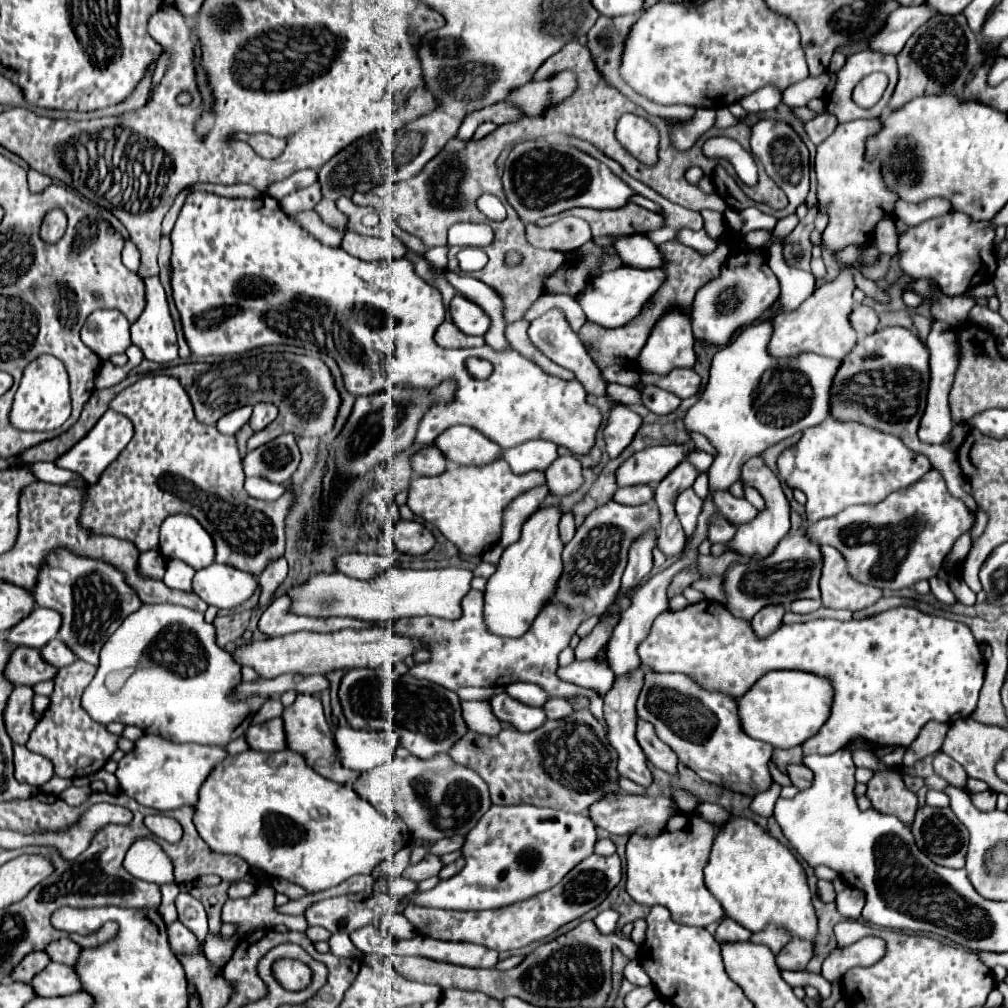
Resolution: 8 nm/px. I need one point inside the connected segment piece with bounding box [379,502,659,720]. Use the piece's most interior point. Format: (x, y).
(463, 653)

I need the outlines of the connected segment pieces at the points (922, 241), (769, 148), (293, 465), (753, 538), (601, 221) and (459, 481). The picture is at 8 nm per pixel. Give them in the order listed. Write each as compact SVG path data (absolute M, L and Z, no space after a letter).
M945 214L931 220L925 220L919 226L907 228L899 234L899 266L911 278L935 278L935 282L943 288L945 294L955 296L955 292L967 292L969 288L987 282L993 278L997 268L997 258L993 254L993 236L995 232L989 228L989 222L971 222L965 214Z
M759 120L751 128L751 150L755 158L765 166L767 174L771 180L787 194L789 204L783 210L775 210L775 218L783 218L787 214L793 214L795 208L805 202L807 192L809 192L809 150L801 142L801 138L795 134L791 126L785 122L775 122L775 120Z
M281 434L275 440L247 452L243 458L245 476L261 476L273 484L283 484L297 470L301 460L293 434Z
M755 456L755 458L751 458L751 460L745 462L743 472L741 472L741 480L759 490L759 494L761 494L763 500L765 500L765 508L759 510L759 514L755 516L755 520L751 520L751 522L747 522L747 524L743 524L743 526L737 528L737 534L735 534L735 538L731 540L729 546L715 544L711 550L733 548L735 552L739 552L739 554L743 554L743 556L765 558L767 554L771 554L771 550L779 544L779 540L781 540L781 538L789 532L789 528L791 528L791 522L789 522L789 514L791 514L791 510L789 510L789 500L785 498L785 494L783 494L783 490L781 490L779 478L771 472L771 468L765 464L765 460L763 460L761 456Z
M628 203L623 208L605 210L587 210L575 208L565 214L579 216L587 221L592 232L593 241L599 246L609 246L609 236L617 234L645 234L661 226L661 216L655 212L634 203Z
M497 458L485 466L455 466L433 478L415 478L411 482L407 506L415 516L433 524L449 542L457 546L461 554L481 556L499 540L503 506L507 506L515 494L543 482L543 472L531 470L525 474L515 474L503 458Z

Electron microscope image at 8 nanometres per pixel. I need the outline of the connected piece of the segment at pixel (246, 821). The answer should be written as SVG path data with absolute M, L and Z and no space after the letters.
M247 750L247 752L235 754L235 756L227 756L225 760L221 760L221 762L211 770L211 774L207 776L207 780L203 782L203 786L201 786L201 790L199 790L199 800L197 800L197 804L195 804L193 824L195 824L197 832L199 832L199 836L205 840L205 844L207 844L213 852L241 856L247 864L259 866L259 868L265 870L271 878L289 880L289 882L293 882L293 884L299 884L299 886L305 888L307 892L321 892L321 890L333 888L333 886L341 884L345 878L351 878L351 876L355 876L355 874L371 874L385 858L391 860L393 854L399 850L399 846L400 849L404 848L410 844L412 840L412 835L401 818L391 818L389 820L387 816L383 816L381 812L377 812L369 802L365 802L365 800L361 800L357 794L353 794L353 790L347 790L343 784L335 784L335 782L331 782L331 780L327 780L327 778L321 778L312 768L305 766L303 756L301 756L301 754L295 754L293 750L281 750L281 752L273 752L273 754Z

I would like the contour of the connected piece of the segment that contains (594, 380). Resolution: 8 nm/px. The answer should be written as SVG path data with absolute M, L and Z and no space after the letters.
M551 308L551 310L545 312L541 318L533 320L531 326L529 326L529 338L531 338L531 342L535 342L535 346L537 346L547 358L551 358L555 364L571 370L571 372L575 374L575 378L583 384L583 388L585 388L587 394L597 396L597 398L605 394L605 384L599 382L599 374L601 374L601 372L599 372L599 368L591 362L589 354L585 352L585 346L583 346L581 340L579 340L579 336L571 330L571 324L567 322L563 310Z

